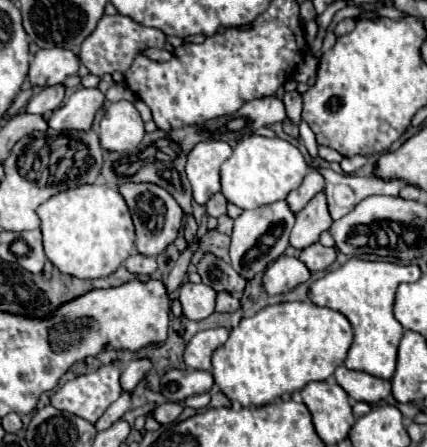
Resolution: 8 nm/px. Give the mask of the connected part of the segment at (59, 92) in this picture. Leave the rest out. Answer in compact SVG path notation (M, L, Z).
M53 85L53 87L41 89L41 91L37 91L37 93L29 99L25 111L27 111L27 113L35 113L35 115L51 113L51 111L55 111L55 109L61 105L63 95L65 95L65 89L63 89L61 85Z

